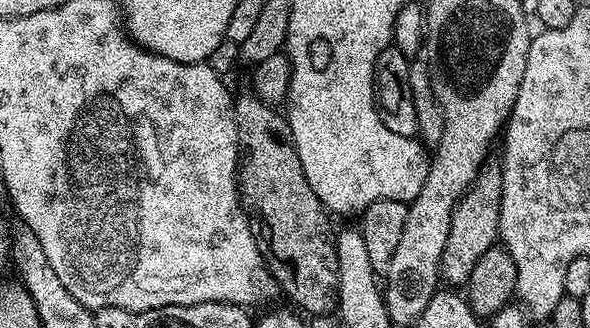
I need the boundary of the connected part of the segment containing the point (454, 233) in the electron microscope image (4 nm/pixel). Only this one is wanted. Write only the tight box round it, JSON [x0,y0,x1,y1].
[438,160,502,287]

